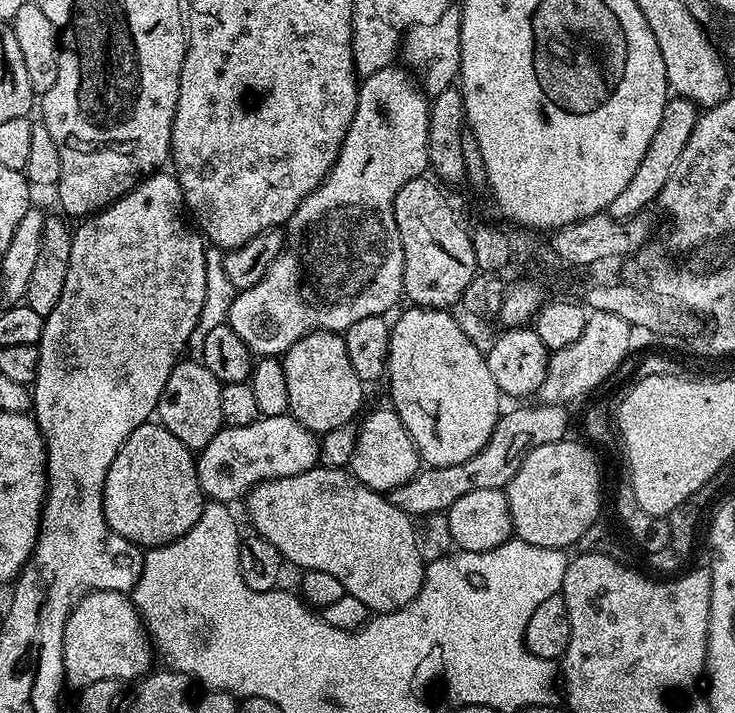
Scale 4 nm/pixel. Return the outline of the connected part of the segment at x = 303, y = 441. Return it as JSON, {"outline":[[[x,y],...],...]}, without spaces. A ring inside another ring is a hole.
{"outline":[[[261,416],[250,422],[250,426],[225,426],[204,448],[199,449],[196,456],[196,473],[201,490],[209,501],[231,505],[232,500],[247,497],[255,484],[264,480],[277,480],[294,474],[302,474],[306,470],[317,467],[320,458],[320,446],[317,433],[302,426],[291,416]]]}

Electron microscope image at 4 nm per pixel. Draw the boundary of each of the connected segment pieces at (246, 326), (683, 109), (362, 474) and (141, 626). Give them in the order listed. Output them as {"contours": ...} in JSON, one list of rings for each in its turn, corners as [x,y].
{"contours":[[[[389,66],[378,70],[374,74],[363,77],[359,81],[360,93],[354,110],[354,118],[346,130],[346,138],[340,147],[338,158],[334,166],[328,171],[328,176],[319,184],[314,191],[298,206],[286,225],[284,232],[284,248],[274,258],[274,262],[266,270],[266,274],[254,286],[241,288],[236,293],[234,302],[230,306],[228,323],[231,324],[234,334],[246,342],[246,346],[253,354],[260,358],[280,358],[298,338],[302,338],[311,332],[339,332],[344,331],[354,322],[371,316],[384,316],[404,296],[404,251],[402,250],[402,238],[398,234],[398,222],[394,218],[394,198],[406,182],[425,175],[429,171],[428,166],[428,139],[430,138],[430,100],[422,91],[421,85],[403,67]]],[[[669,99],[654,139],[650,142],[646,154],[642,154],[642,162],[638,162],[638,170],[634,170],[634,178],[630,178],[630,183],[618,193],[618,198],[614,198],[614,202],[610,202],[610,206],[606,209],[609,216],[613,216],[615,220],[630,220],[648,210],[644,208],[659,201],[662,186],[666,186],[674,166],[678,166],[678,158],[682,158],[682,150],[686,150],[686,142],[690,142],[690,134],[696,125],[697,115],[697,105],[691,100]]],[[[391,406],[376,408],[368,417],[366,416],[358,424],[356,442],[352,446],[350,471],[358,482],[362,482],[370,490],[387,494],[402,486],[402,482],[410,482],[410,478],[414,478],[420,471],[422,467],[420,451],[414,446],[395,408]]],[[[91,591],[68,614],[62,662],[67,687],[79,690],[106,679],[139,681],[153,671],[154,645],[140,612],[123,592]]]]}

